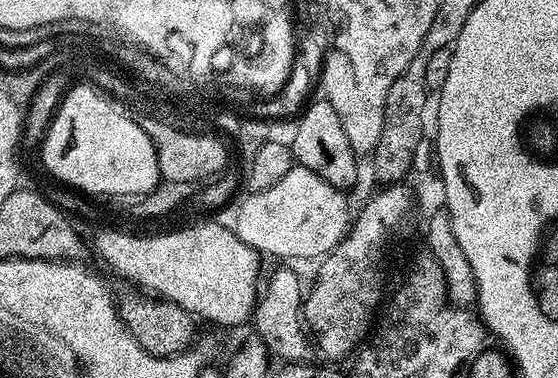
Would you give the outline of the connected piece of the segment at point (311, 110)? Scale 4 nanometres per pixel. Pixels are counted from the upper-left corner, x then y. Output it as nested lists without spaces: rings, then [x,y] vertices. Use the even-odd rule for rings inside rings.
[[[323,101],[310,103],[305,108],[304,115],[299,115],[299,131],[292,146],[292,157],[303,169],[322,176],[326,184],[348,192],[356,185],[358,177],[356,150],[352,147],[352,138],[348,135],[339,112],[332,107],[335,105],[331,101]]]

